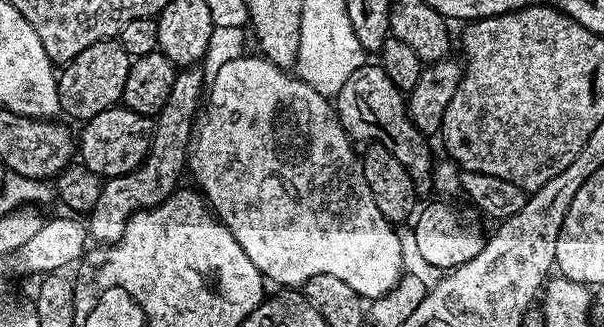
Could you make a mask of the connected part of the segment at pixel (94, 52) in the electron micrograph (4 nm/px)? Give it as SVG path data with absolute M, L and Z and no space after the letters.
M119 39L95 41L90 47L84 48L74 60L65 63L57 77L56 91L61 111L77 118L77 123L80 124L98 116L98 112L106 112L123 99L126 77L131 67L131 58L122 48Z

